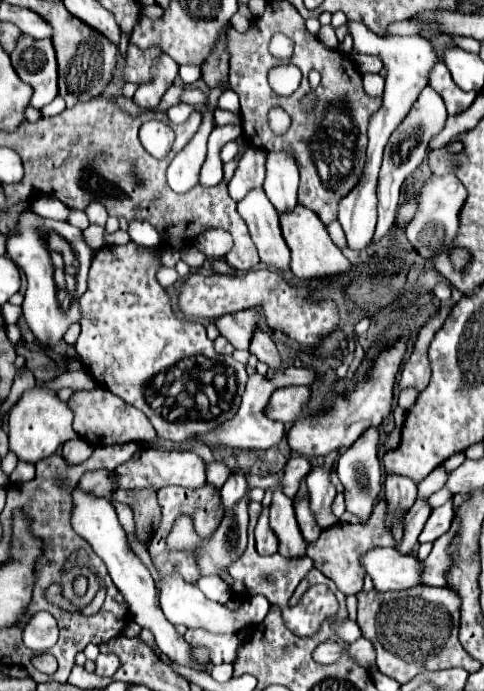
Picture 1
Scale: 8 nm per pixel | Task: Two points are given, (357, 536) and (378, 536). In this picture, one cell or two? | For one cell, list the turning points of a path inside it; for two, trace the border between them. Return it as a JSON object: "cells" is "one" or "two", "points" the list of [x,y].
{"cells":"one","points":[[368,532]]}

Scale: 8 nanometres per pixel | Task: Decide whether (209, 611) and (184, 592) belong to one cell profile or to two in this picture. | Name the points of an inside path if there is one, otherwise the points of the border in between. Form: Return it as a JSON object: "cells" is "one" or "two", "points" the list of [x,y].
{"cells":"one","points":[[195,606]]}

